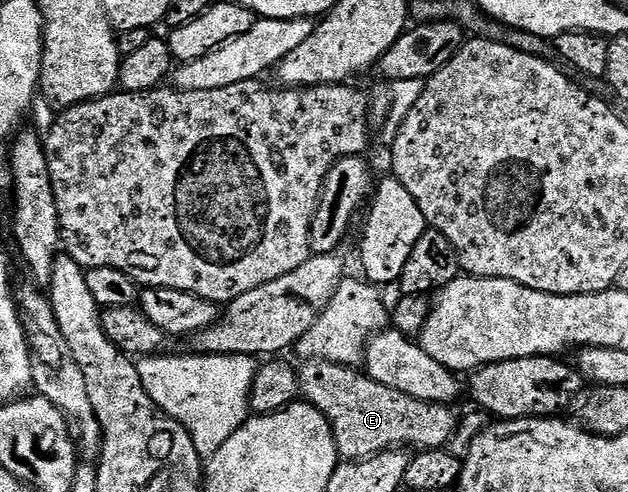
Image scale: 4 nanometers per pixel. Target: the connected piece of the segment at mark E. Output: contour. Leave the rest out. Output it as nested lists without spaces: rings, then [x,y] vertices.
[[[315,360],[305,361],[303,365],[298,370],[303,401],[309,402],[326,416],[332,426],[332,433],[336,436],[336,452],[341,459],[373,458],[375,454],[382,454],[385,450],[408,448],[408,445],[416,446],[412,448],[417,451],[438,450],[447,447],[456,436],[458,414],[452,411],[451,405],[442,406],[414,400],[414,396],[406,396],[406,392],[394,392],[394,388],[386,388],[386,384],[378,384],[367,373],[350,366]]]

